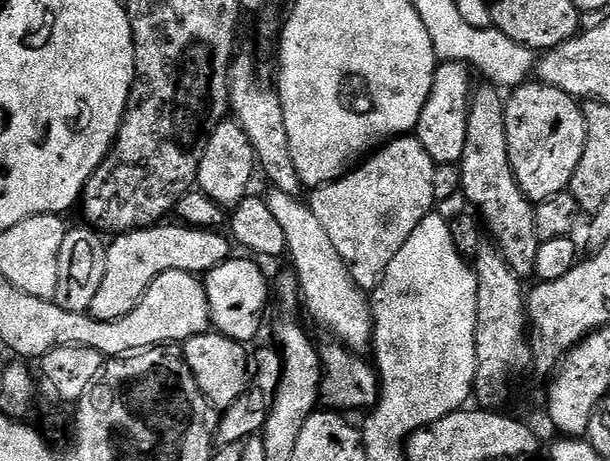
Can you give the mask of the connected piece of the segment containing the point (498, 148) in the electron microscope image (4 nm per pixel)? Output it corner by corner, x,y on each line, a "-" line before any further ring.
489,82
473,89
470,97
470,113
468,114
468,138
464,138
464,154
460,161
462,169
461,195
466,196
470,204
474,204
473,211
480,217
483,225
492,235
493,243
504,254
504,258
517,276
530,278
534,276
536,256
538,254
539,239
536,234
535,205
526,199
516,182
516,174
508,158
508,130
506,129
506,100
503,93

